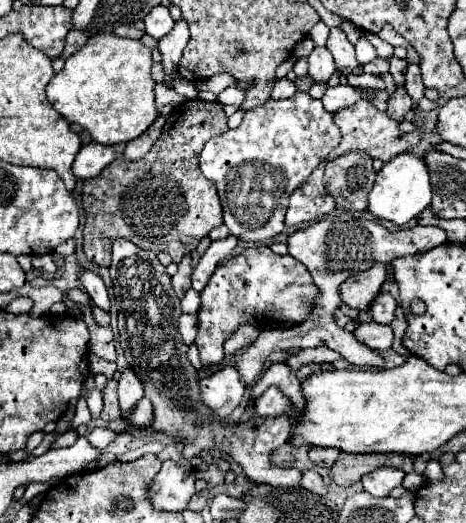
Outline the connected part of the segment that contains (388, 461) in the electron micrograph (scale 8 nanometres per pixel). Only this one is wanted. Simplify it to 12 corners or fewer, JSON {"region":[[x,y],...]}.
{"region":[[341,454],[331,468],[351,486],[381,466],[413,472],[409,454]]}

